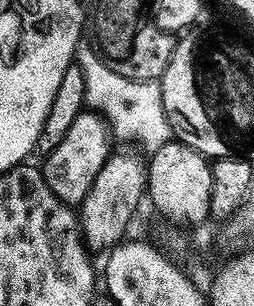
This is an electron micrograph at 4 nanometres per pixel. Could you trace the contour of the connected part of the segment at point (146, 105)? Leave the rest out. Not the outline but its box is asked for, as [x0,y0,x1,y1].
[75,41,171,153]

